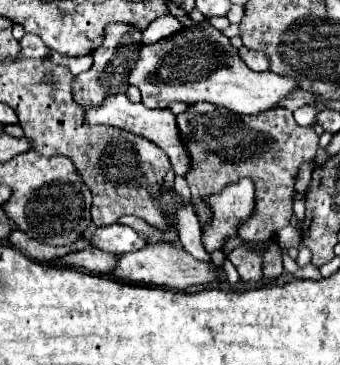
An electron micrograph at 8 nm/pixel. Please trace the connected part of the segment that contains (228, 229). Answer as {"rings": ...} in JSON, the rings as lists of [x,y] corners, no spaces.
{"rings":[[[240,178],[228,184],[222,194],[212,194],[204,200],[212,212],[212,218],[202,228],[202,244],[208,254],[222,250],[226,238],[238,236],[238,226],[252,216],[254,192],[254,182],[250,178]]]}

